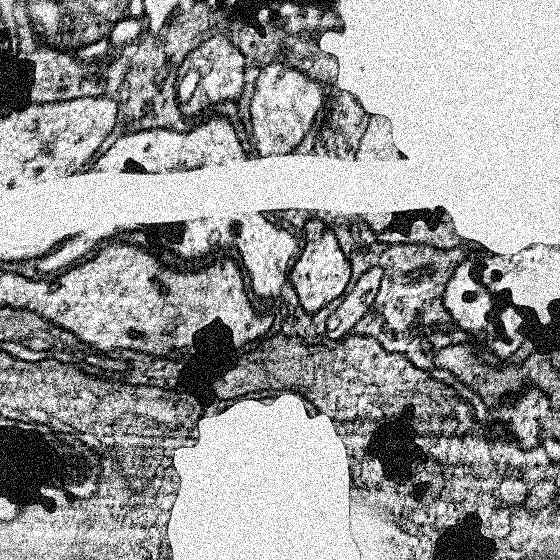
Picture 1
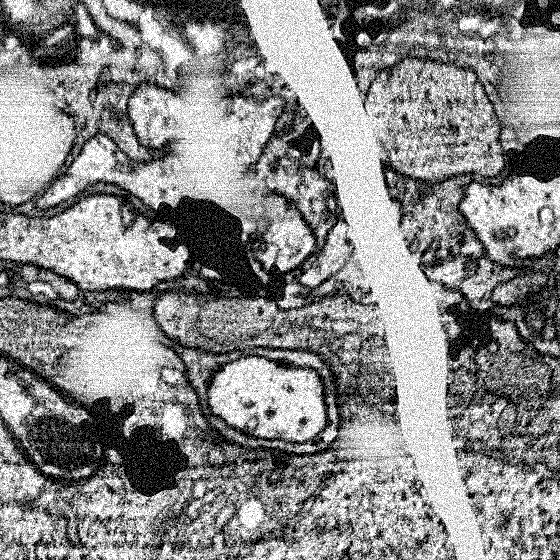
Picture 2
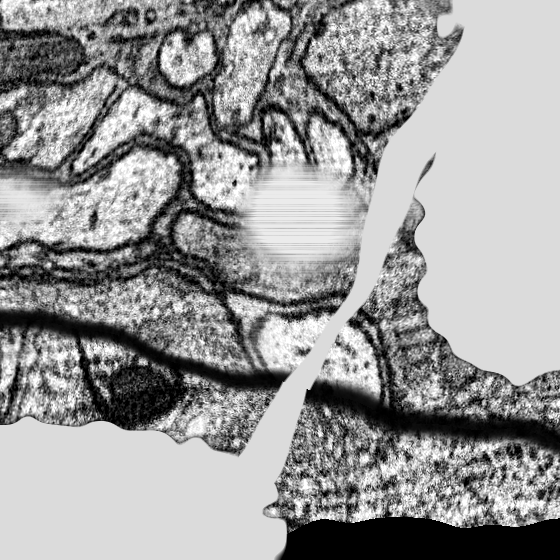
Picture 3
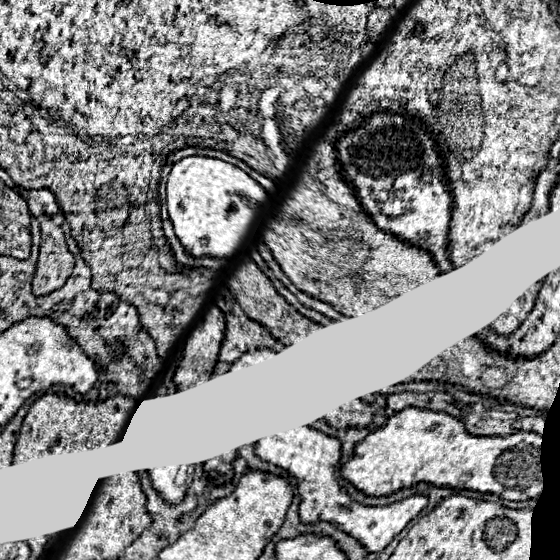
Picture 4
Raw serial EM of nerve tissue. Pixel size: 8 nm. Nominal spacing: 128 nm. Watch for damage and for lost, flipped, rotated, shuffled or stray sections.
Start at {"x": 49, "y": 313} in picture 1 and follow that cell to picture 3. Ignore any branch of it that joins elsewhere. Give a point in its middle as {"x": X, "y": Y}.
{"x": 109, "y": 210}

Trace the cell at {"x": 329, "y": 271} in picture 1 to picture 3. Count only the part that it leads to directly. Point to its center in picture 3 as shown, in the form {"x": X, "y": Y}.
{"x": 288, "y": 155}

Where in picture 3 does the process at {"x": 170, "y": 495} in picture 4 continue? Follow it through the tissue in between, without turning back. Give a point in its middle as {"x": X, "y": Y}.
{"x": 333, "y": 154}

